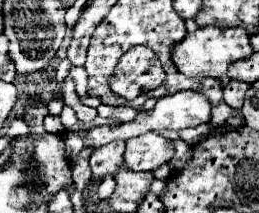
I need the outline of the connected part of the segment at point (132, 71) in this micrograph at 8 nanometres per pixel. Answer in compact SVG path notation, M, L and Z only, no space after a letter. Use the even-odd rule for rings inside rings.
M146 46L132 47L119 60L111 77L111 91L125 97L135 99L141 93L153 91L165 81L165 71L157 55Z

